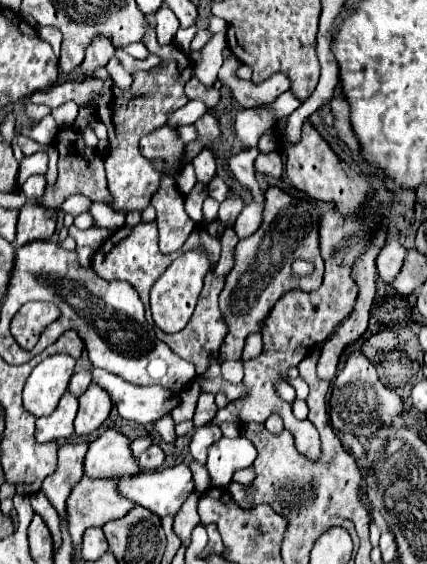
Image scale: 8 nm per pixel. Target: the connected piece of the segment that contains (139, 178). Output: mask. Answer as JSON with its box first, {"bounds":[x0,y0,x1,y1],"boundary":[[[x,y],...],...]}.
{"bounds":[30,17,192,211],"boundary":[[[154,17],[150,19],[148,33],[144,35],[144,45],[152,55],[160,57],[160,67],[152,71],[134,71],[132,85],[128,89],[116,87],[112,81],[94,79],[94,81],[82,81],[82,83],[56,83],[52,89],[36,91],[30,95],[32,103],[48,105],[50,109],[60,107],[68,101],[74,101],[76,105],[92,105],[98,109],[100,105],[108,105],[112,109],[112,125],[116,133],[116,143],[110,145],[108,157],[106,157],[106,177],[108,177],[108,189],[114,197],[112,207],[116,211],[132,211],[132,209],[144,209],[150,205],[152,195],[160,187],[160,173],[152,169],[152,163],[140,155],[138,151],[138,139],[168,121],[168,113],[172,109],[180,109],[188,103],[188,97],[184,95],[184,85],[192,77],[192,61],[190,57],[176,45],[158,45],[156,31],[154,31]]]}

